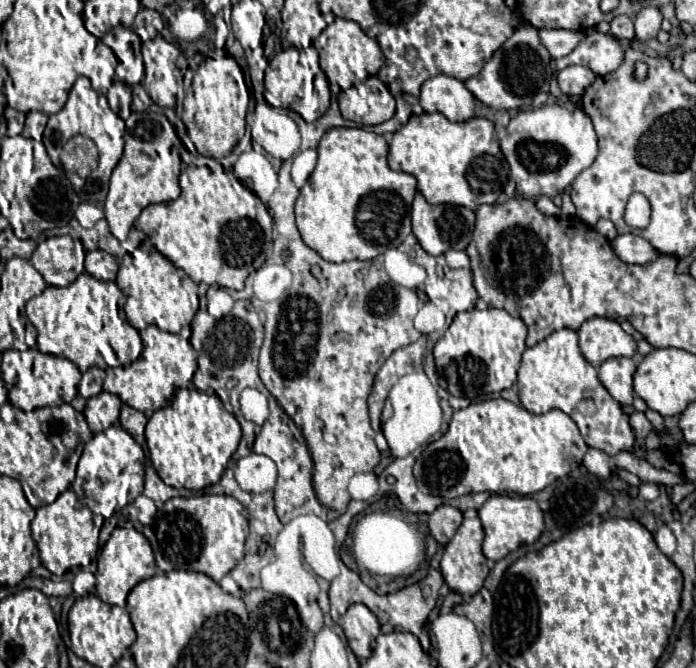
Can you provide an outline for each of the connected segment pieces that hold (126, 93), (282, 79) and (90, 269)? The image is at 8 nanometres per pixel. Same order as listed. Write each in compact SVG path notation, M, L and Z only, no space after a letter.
M114 82L106 94L113 112L126 120L132 113L132 87L121 82Z
M312 44L304 50L296 50L298 48L283 49L280 54L276 54L270 60L264 76L266 102L276 106L276 108L294 110L306 122L318 120L328 110L331 100L329 83L320 68L318 52L311 46Z
M102 250L88 252L84 266L86 266L86 272L90 276L94 276L96 280L116 280L118 262L108 252L102 252Z

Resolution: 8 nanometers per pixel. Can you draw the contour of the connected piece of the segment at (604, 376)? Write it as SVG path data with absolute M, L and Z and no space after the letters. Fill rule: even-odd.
M610 358L606 360L600 370L600 382L602 386L610 392L610 396L620 402L622 406L630 406L632 404L632 376L636 372L636 366L630 358Z

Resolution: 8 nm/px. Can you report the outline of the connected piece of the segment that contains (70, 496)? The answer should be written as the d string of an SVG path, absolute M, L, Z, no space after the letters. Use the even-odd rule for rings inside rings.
M72 490L62 492L52 504L38 508L38 510L36 510L36 518L32 520L32 538L34 538L34 542L36 542L38 550L40 550L40 560L42 560L42 564L44 564L54 576L64 576L64 574L66 574L70 568L74 568L74 566L88 566L98 555L98 538L104 522L105 519L102 516L92 514L92 512L88 510L88 506L84 506L84 504L76 498L76 494L74 494Z

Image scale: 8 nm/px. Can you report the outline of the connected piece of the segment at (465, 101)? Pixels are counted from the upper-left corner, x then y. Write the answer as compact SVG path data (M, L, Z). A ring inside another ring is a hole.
M438 74L422 84L420 106L424 112L438 110L450 122L466 122L474 116L474 94L464 86L462 80L456 80L446 74Z

